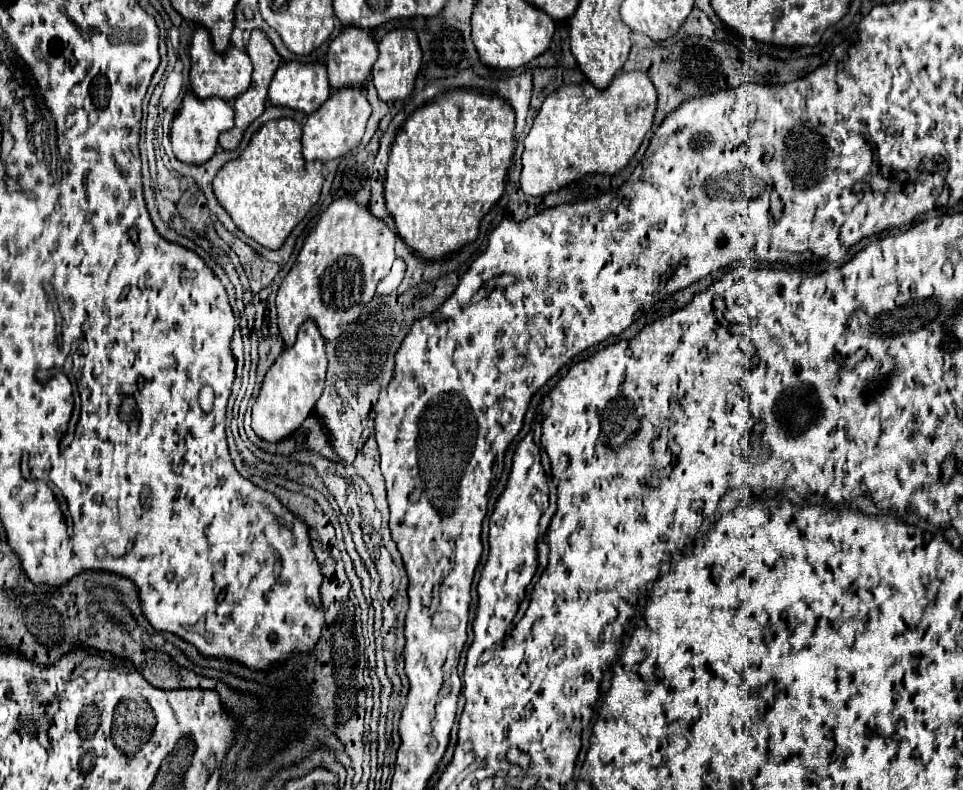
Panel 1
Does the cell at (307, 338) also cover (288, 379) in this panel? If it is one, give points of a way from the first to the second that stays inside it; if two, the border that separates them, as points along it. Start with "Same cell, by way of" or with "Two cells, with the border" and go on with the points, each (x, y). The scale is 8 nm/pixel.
Same cell, by way of (289, 378)

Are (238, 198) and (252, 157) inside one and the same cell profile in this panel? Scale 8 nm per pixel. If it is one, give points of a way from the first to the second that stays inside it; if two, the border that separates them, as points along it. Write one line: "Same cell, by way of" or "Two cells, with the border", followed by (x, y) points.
Same cell, by way of (252, 180)

